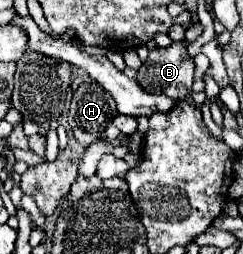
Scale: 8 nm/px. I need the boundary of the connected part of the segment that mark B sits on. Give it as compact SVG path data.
M180 41L180 43L172 43L166 49L152 49L148 55L148 69L144 75L144 65L138 69L138 83L152 93L164 93L168 97L180 99L180 101L187 101L189 104L195 105L192 100L192 81L194 81L194 61L188 55L188 43Z

